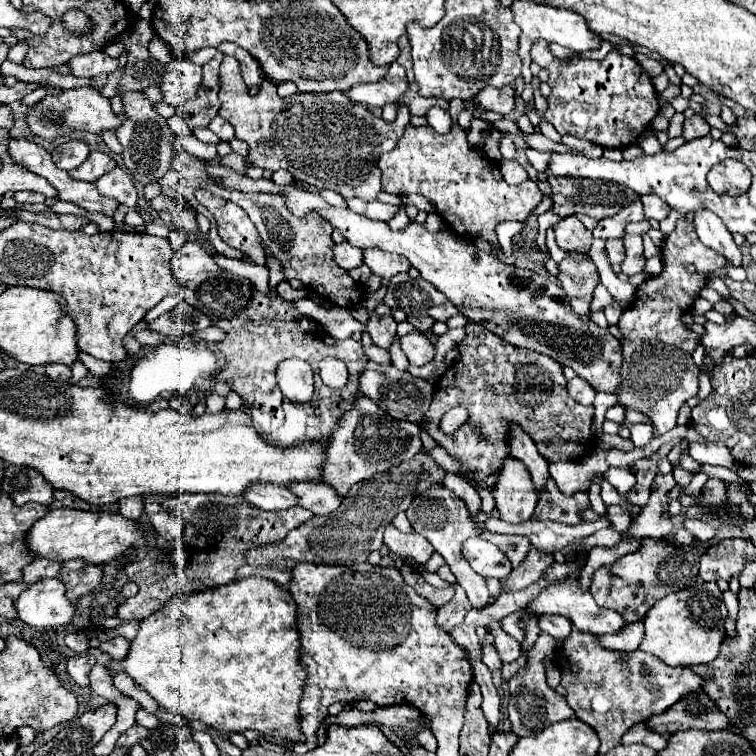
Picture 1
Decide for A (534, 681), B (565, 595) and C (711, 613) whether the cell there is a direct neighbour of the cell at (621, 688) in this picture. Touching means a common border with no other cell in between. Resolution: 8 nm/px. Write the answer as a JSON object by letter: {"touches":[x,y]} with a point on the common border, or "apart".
{"A":{"touches":[570,706]},"B":{"touches":[583,632]},"C":{"touches":[662,660]}}

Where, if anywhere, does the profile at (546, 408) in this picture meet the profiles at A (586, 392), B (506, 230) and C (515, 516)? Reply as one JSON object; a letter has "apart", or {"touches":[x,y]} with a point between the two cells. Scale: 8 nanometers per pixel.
{"A":{"touches":[574,399]},"B":"apart","C":{"touches":[498,470]}}

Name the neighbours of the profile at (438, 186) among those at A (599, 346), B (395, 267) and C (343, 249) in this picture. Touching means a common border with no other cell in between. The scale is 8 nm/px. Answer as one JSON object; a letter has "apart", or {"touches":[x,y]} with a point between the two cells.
{"A":{"touches":[473,241]},"B":"apart","C":"apart"}

